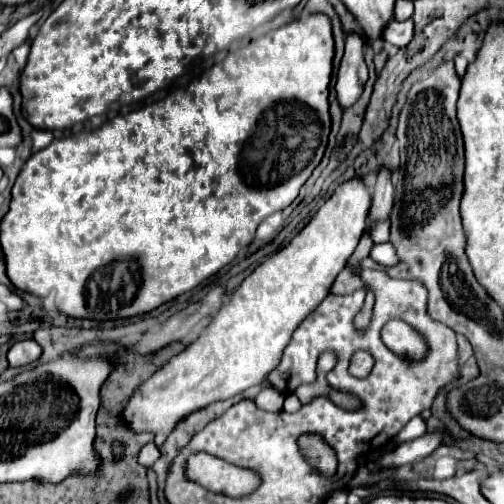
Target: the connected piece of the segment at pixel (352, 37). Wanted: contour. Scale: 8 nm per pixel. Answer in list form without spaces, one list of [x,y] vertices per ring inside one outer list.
[[[346,33],[346,53],[340,63],[336,91],[338,101],[346,109],[350,107],[362,93],[364,83],[368,81],[368,69],[364,63],[364,39],[358,33]]]

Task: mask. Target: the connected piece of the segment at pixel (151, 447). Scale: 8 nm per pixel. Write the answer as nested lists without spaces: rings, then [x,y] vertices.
[[[146,443],[146,445],[142,447],[142,451],[140,451],[138,461],[144,461],[144,467],[150,467],[158,457],[160,457],[160,451],[158,451],[156,443]]]

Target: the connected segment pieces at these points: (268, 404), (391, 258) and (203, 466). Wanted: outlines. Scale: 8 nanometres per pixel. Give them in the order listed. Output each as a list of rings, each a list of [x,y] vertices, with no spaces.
[[[266,387],[260,391],[260,395],[254,401],[264,411],[280,411],[282,403],[284,403],[284,393],[274,387]]]
[[[382,243],[382,245],[374,245],[370,251],[370,257],[382,265],[396,265],[398,257],[396,251],[392,247],[392,243]]]
[[[208,453],[190,455],[184,463],[184,475],[208,491],[218,491],[232,497],[242,497],[254,491],[260,483],[256,473],[240,469]]]

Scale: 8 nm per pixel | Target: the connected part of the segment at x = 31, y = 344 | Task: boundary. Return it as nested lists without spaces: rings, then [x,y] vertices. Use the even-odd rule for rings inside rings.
[[[26,339],[26,341],[18,341],[10,347],[8,363],[10,365],[26,365],[26,363],[40,359],[40,355],[42,355],[42,347],[34,339]]]

